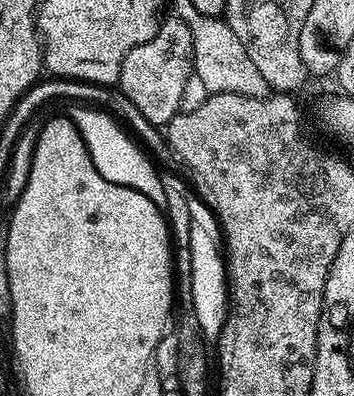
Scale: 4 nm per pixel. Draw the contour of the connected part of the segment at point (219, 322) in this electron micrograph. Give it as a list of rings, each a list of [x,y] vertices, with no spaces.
[[[189,194],[186,200],[190,214],[191,302],[194,303],[194,314],[199,320],[201,334],[206,341],[213,342],[223,330],[229,310],[227,260],[223,255],[223,233],[217,213],[206,206],[200,196]]]

